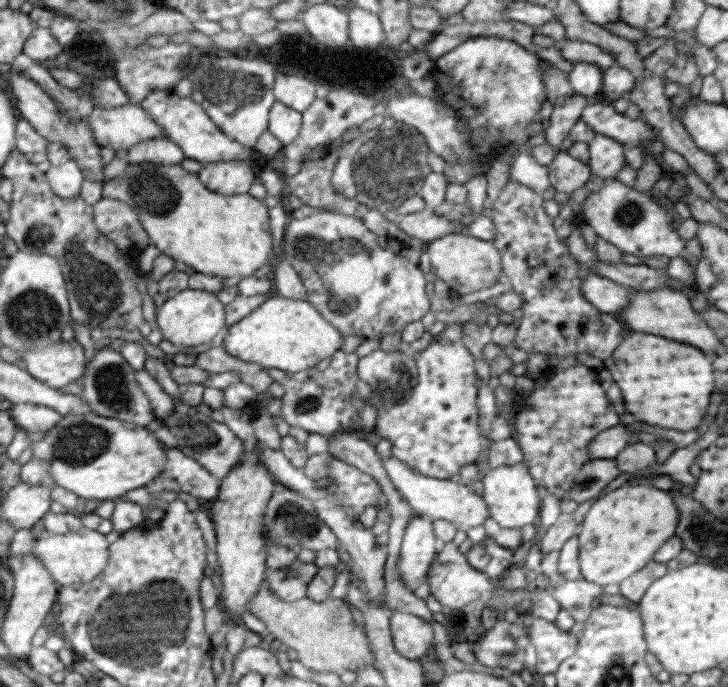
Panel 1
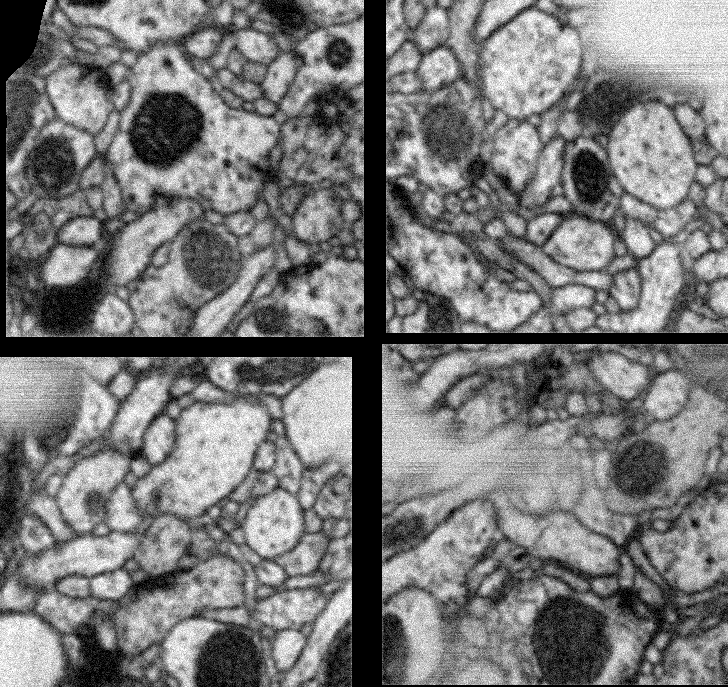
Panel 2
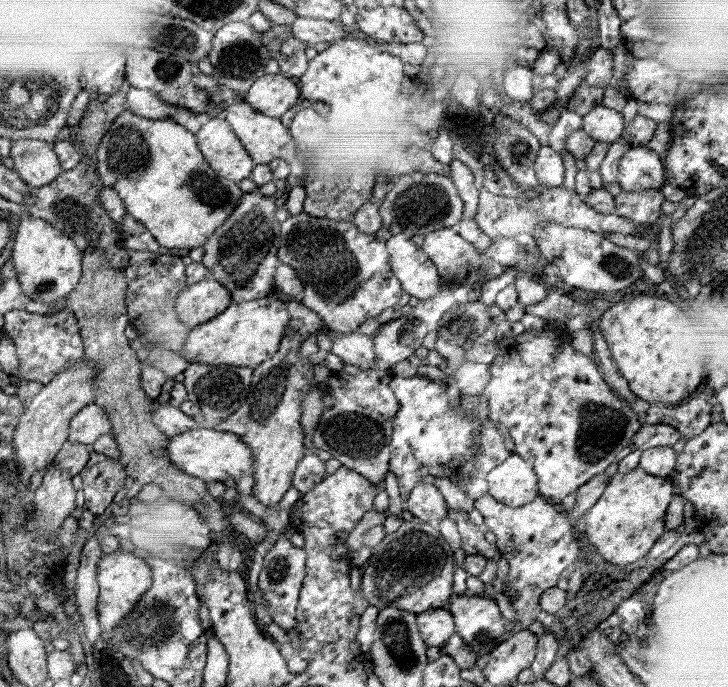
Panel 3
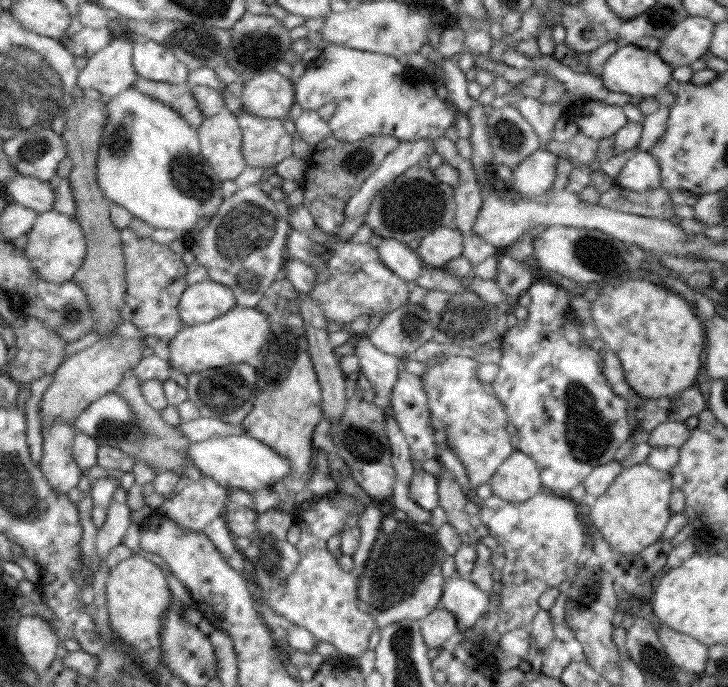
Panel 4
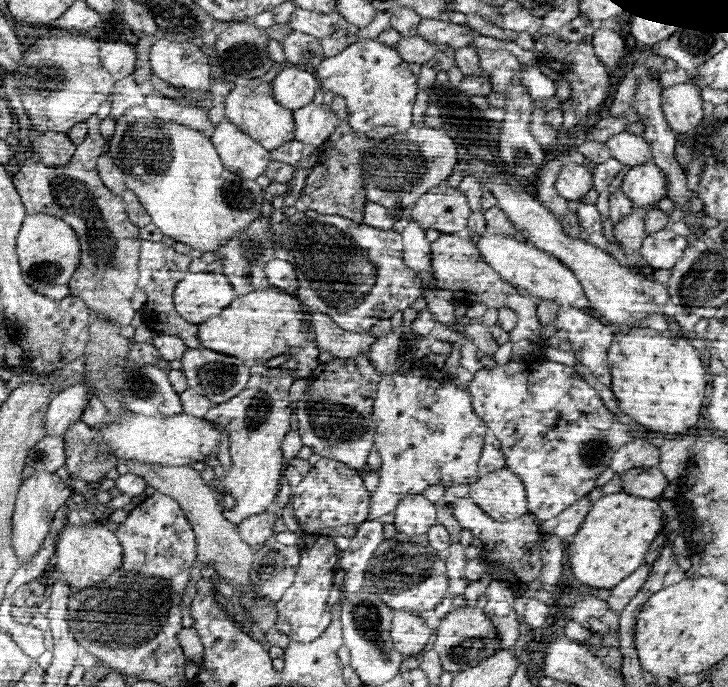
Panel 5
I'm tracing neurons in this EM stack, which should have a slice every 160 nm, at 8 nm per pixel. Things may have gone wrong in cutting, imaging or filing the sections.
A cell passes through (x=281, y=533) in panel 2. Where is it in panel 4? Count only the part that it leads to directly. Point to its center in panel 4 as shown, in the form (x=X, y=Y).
(x=206, y=301)

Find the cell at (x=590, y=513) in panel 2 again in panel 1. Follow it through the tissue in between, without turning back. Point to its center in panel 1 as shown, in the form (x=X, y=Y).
(x=291, y=584)

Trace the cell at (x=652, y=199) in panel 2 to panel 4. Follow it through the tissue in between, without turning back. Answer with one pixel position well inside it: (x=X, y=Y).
(x=632, y=515)

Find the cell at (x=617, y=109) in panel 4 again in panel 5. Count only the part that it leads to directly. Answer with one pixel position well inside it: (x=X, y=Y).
(x=632, y=150)

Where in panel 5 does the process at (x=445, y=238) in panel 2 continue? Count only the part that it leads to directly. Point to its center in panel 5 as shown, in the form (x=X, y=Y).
(x=427, y=433)

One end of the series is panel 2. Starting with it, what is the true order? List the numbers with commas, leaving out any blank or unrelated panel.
2, 1, 5, 3, 4

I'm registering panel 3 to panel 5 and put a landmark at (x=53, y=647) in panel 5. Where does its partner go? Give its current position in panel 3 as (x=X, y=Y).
(x=74, y=667)

